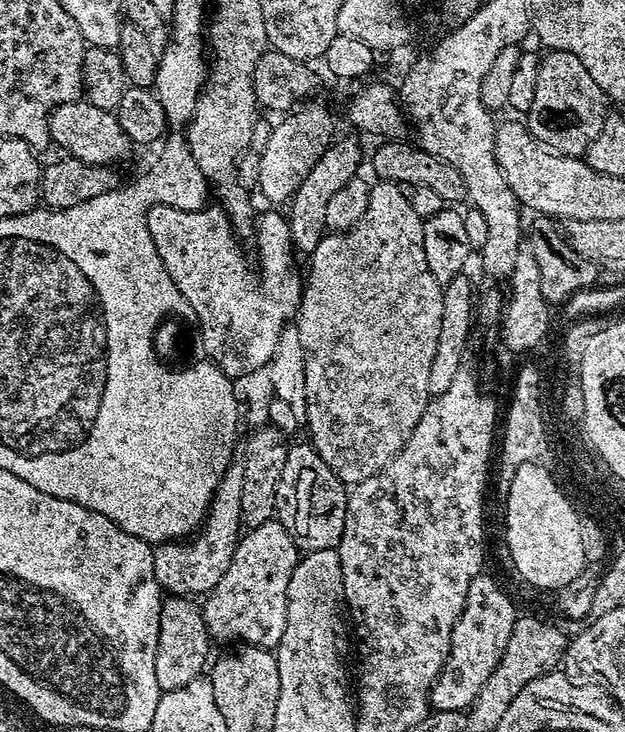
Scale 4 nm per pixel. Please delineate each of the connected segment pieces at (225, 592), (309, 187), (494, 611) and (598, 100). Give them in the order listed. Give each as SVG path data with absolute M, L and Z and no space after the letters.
M273 518L257 528L249 528L240 537L240 543L234 550L234 558L230 558L230 566L226 574L218 581L218 586L203 597L202 611L208 627L209 637L216 640L241 640L244 646L259 646L274 650L280 645L282 630L286 630L286 606L288 605L288 587L290 578L296 569L298 549L294 546L292 536Z
M348 136L345 140L333 139L328 149L322 154L318 162L302 178L302 186L292 195L290 203L286 208L290 234L296 232L296 239L292 241L293 248L300 254L311 254L316 248L316 242L322 235L324 228L324 207L330 202L330 194L342 190L346 182L350 182L356 175L356 167L360 164L360 144L354 137Z
M481 574L470 582L464 609L452 631L452 651L432 684L430 704L435 711L463 713L472 707L482 686L486 686L486 678L494 674L506 650L506 642L510 642L517 615L518 609L494 577Z
M548 50L540 56L538 86L534 86L534 102L526 114L527 129L540 144L558 155L583 157L609 112L598 82L574 54Z

